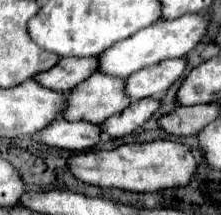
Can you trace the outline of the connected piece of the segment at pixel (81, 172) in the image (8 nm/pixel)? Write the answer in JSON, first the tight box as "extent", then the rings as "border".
{"extent":[67,141,197,193],"border":[[[151,141],[151,143],[121,145],[111,151],[99,149],[99,151],[73,155],[69,157],[67,167],[83,183],[143,193],[143,191],[159,191],[169,187],[185,187],[197,171],[197,161],[189,145],[173,143],[173,141]]]}

